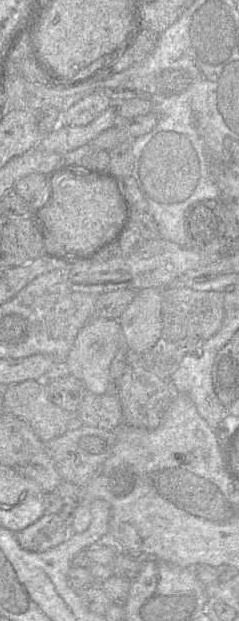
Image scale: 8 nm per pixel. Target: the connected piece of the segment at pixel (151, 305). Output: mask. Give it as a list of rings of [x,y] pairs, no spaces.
[[[147,288],[137,291],[118,319],[123,341],[137,354],[150,351],[161,336],[163,290]]]

